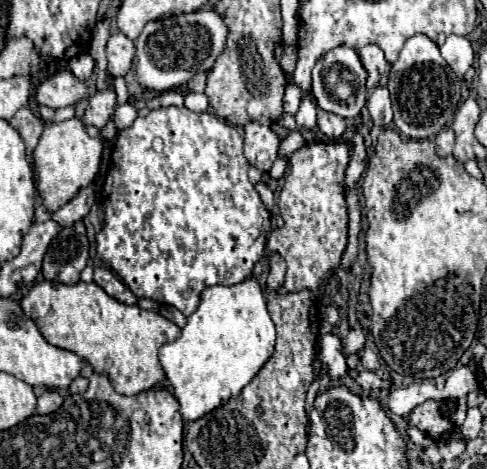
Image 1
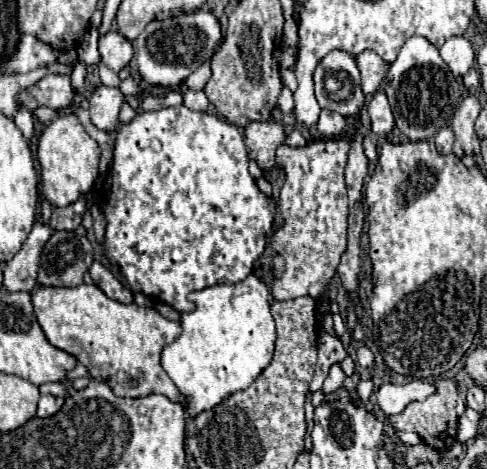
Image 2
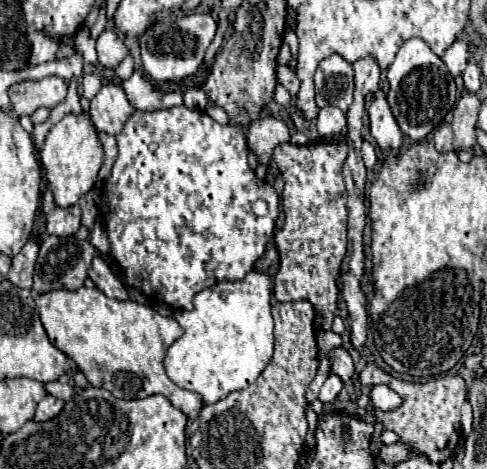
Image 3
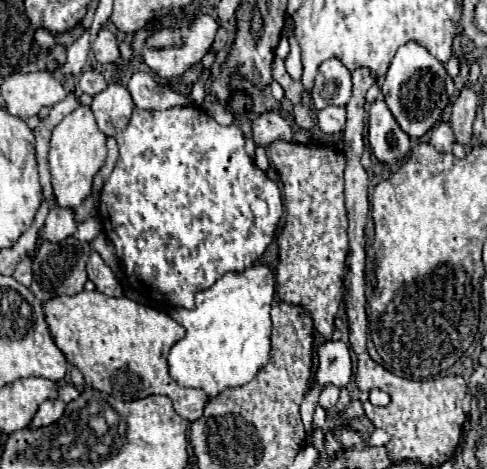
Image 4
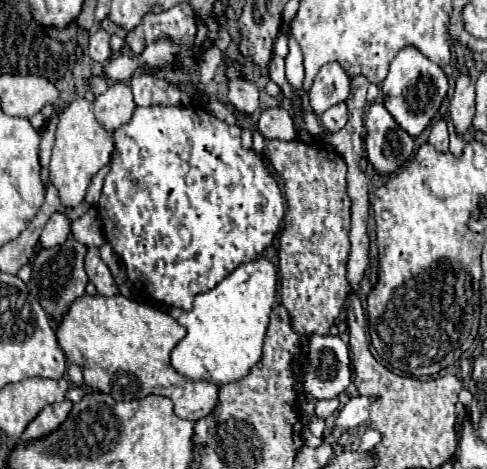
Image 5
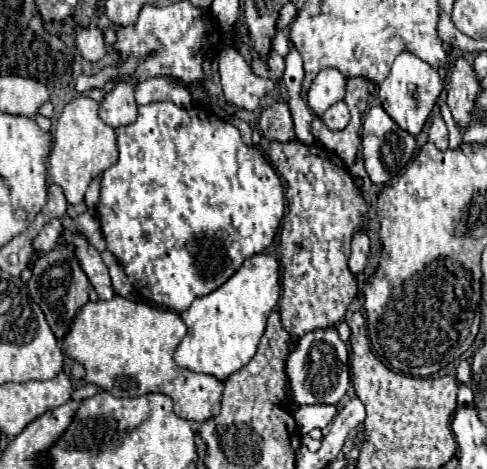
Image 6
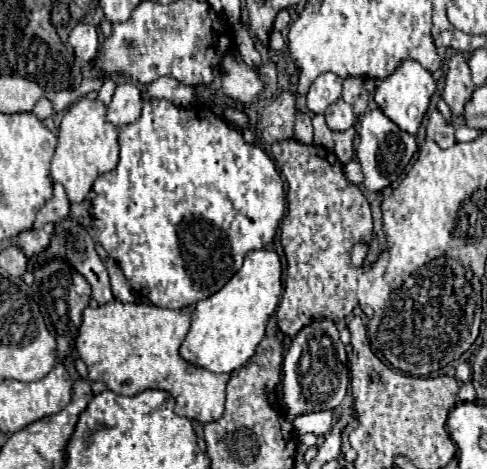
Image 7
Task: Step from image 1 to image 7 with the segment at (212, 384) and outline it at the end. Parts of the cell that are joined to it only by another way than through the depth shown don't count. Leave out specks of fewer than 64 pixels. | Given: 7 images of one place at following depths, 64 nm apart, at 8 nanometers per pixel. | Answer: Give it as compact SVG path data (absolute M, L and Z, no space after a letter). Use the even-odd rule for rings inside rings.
M252 250L230 282L192 308L192 326L180 354L210 372L232 372L254 356L282 296L282 262L276 250Z

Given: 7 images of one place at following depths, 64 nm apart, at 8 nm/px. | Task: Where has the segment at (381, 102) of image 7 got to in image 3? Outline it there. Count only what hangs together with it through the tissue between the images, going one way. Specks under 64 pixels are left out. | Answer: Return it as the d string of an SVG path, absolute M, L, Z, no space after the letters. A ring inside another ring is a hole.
M412 38L404 42L386 70L386 80L382 82L382 90L392 108L392 114L400 126L400 130L412 140L418 142L426 138L444 118L444 114L452 108L448 86L454 82L446 64L424 44L420 38Z

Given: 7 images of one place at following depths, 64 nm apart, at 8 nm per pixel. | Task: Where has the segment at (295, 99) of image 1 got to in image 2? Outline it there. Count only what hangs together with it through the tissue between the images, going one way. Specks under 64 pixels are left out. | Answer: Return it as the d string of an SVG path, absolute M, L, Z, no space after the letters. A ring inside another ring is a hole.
M283 87L277 100L278 108L286 113L291 113L294 110L295 103L292 97L292 92L288 88Z

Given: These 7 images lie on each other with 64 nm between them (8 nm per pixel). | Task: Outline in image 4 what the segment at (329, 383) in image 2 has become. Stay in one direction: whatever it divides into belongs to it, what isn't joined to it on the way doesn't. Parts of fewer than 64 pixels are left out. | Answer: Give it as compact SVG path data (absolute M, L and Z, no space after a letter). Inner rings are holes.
M326 386L324 392L320 394L320 406L322 406L326 412L332 410L332 408L336 406L336 402L338 402L338 394L340 394L340 390L338 390L336 386Z

